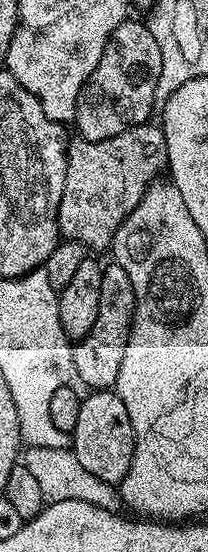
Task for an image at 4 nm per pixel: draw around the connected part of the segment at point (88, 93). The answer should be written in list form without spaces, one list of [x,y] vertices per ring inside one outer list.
[[[133,17],[126,18],[115,33],[111,33],[103,57],[99,57],[99,63],[79,93],[76,134],[87,141],[103,141],[146,122],[153,111],[153,103],[158,102],[157,86],[162,65],[159,45],[148,26],[144,22],[136,23]]]

